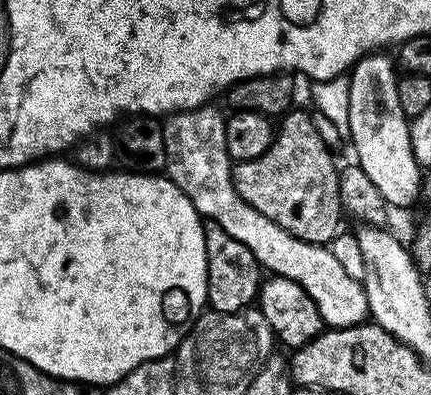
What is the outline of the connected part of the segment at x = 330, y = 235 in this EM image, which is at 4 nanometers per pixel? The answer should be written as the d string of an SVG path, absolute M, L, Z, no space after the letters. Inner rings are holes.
M294 108L280 119L271 148L263 156L233 166L233 187L255 212L267 216L291 236L323 246L332 243L343 230L339 166L333 163L333 154L323 136L319 136L313 114Z

